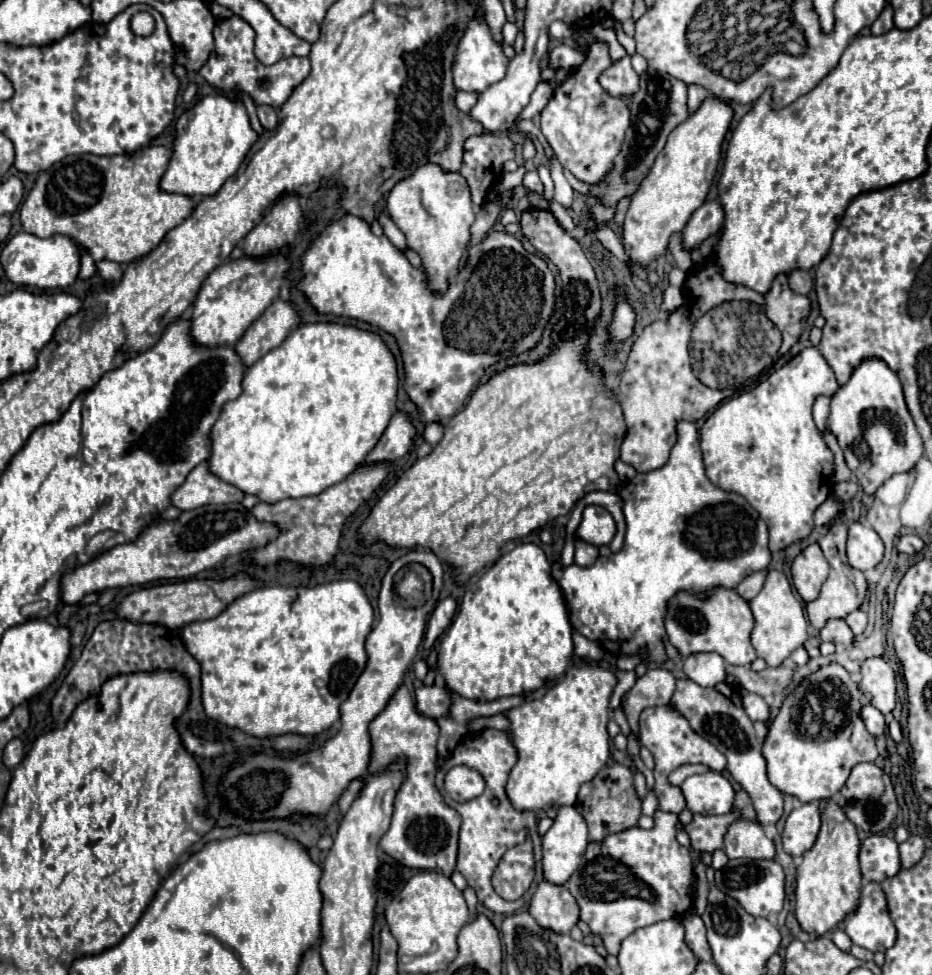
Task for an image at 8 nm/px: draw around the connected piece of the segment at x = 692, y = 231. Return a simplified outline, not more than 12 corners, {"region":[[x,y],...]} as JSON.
{"region":[[704,202],[682,230],[682,248],[692,252],[718,234],[724,212]]}

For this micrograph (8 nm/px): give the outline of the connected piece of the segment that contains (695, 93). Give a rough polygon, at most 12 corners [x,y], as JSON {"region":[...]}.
{"region":[[688,86],[688,110],[694,114],[706,98],[706,88]]}

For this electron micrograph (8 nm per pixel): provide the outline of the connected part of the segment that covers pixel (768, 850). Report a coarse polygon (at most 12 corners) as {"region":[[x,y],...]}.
{"region":[[738,820],[724,838],[728,858],[772,860],[774,842],[756,820]]}

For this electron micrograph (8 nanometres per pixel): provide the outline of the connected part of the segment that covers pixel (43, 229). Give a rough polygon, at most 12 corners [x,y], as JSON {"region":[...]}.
{"region":[[164,146],[84,154],[36,178],[20,222],[64,234],[80,274],[140,260],[192,198]]}

